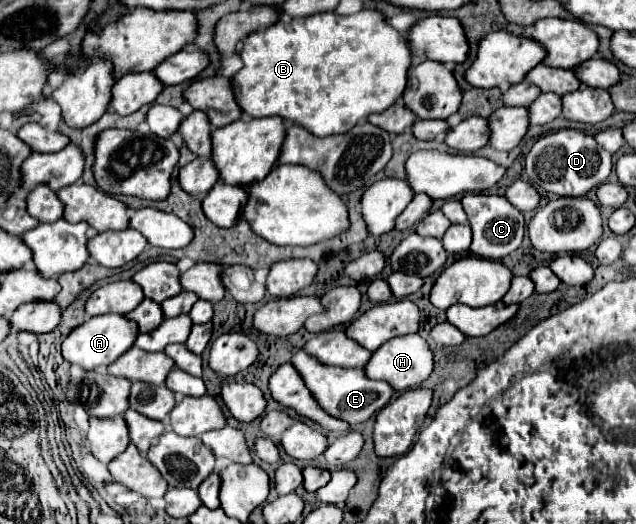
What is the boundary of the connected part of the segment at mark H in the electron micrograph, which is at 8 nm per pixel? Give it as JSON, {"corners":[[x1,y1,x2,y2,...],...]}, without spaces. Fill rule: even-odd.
{"corners":[[410,333,384,343,378,351,374,351,370,363,364,369,370,379,382,379,388,381,396,391,406,391,418,387,432,373,432,353,428,349,428,343,418,333]]}

